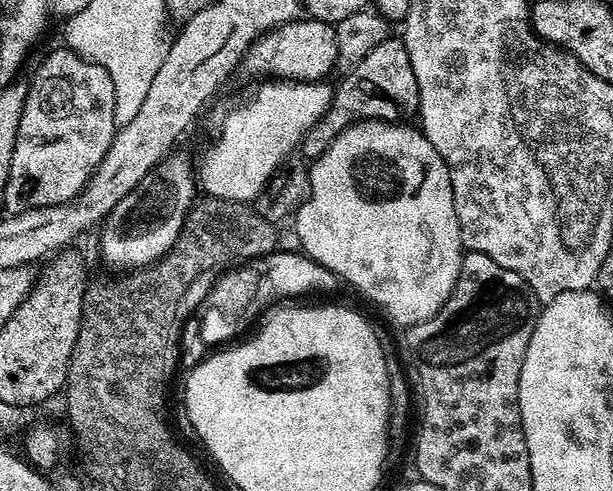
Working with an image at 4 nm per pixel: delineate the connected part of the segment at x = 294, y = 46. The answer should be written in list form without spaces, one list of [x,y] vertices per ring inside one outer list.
[[[309,16],[299,17],[296,22],[284,22],[277,30],[269,30],[267,34],[262,34],[256,41],[250,45],[248,52],[242,58],[242,65],[240,67],[241,73],[251,74],[252,77],[258,78],[254,80],[293,80],[295,82],[320,82],[329,79],[329,74],[336,67],[336,32],[334,26],[329,22],[321,22],[318,18],[311,18]]]

